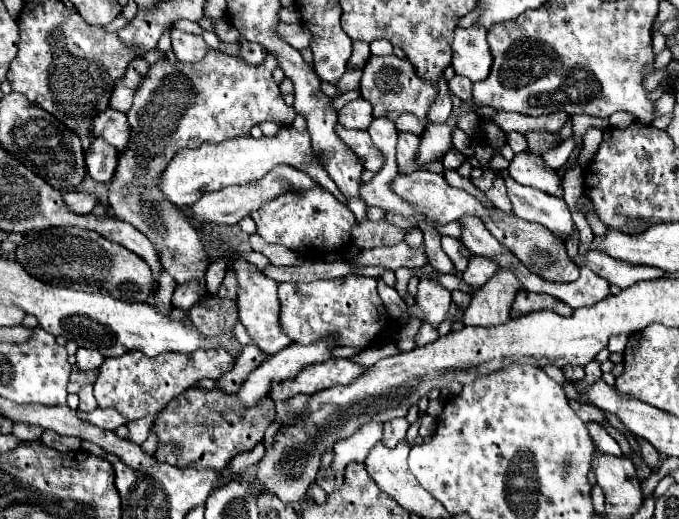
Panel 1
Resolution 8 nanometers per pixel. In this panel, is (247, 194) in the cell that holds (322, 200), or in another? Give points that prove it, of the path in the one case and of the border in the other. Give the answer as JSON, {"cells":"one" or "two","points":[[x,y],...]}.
{"cells":"two","points":[[250,216],[255,210],[261,209],[268,201],[274,200],[283,194],[307,191],[318,185]]}

